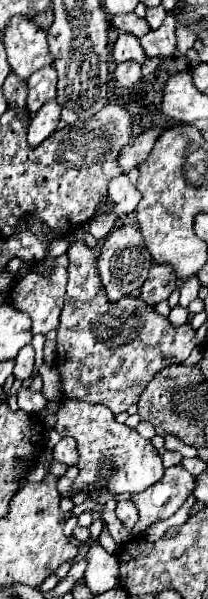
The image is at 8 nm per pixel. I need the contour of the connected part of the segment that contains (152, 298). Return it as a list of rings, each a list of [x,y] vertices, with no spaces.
[[[154,264],[150,268],[150,274],[146,278],[146,282],[140,288],[138,298],[144,300],[150,306],[156,306],[162,300],[168,300],[168,296],[172,294],[172,290],[176,288],[176,276],[172,266],[168,264]]]

